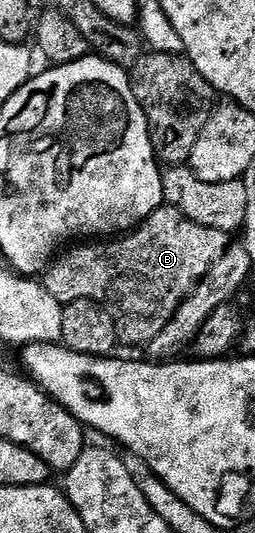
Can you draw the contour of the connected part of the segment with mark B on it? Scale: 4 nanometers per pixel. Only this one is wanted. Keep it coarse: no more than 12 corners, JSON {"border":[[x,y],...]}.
{"border":[[162,206],[54,259],[62,306],[96,300],[147,346],[229,249]]}

